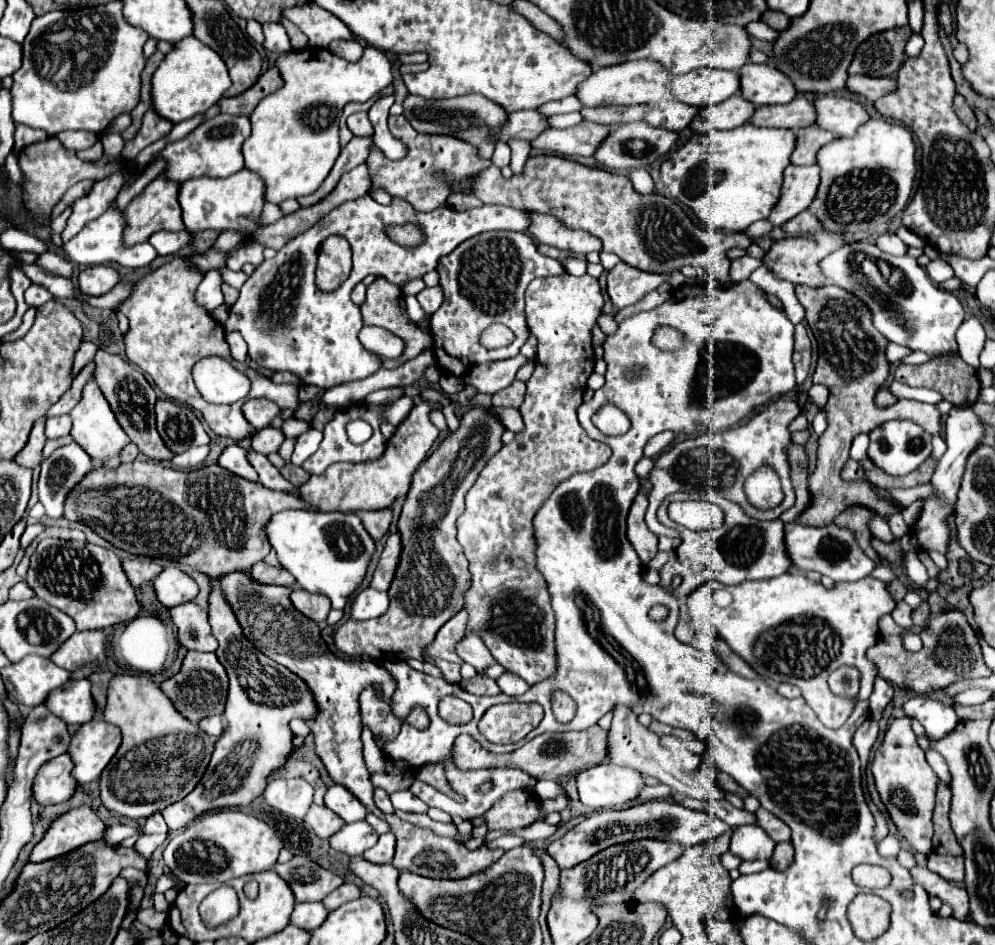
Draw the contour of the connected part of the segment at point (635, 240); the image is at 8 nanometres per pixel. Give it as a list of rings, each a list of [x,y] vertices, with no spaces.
[[[551,154],[529,156],[523,172],[513,174],[509,180],[501,176],[497,166],[491,166],[477,174],[469,186],[473,188],[471,192],[485,204],[503,204],[525,212],[551,214],[567,228],[585,230],[603,242],[605,252],[617,254],[625,264],[639,270],[663,274],[683,266],[699,266],[723,286],[729,284],[731,260],[727,258],[727,250],[749,248],[757,238],[773,230],[769,220],[755,222],[747,234],[723,234],[709,228],[697,228],[671,198],[665,198],[657,192],[643,196],[635,192],[631,180],[623,174],[607,172],[603,168],[589,168]]]

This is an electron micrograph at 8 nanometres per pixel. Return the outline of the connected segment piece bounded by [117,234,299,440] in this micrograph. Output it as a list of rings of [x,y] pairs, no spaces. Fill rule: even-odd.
[[[197,234],[193,244],[185,246],[181,252],[177,252],[173,260],[169,260],[155,272],[149,272],[147,276],[143,276],[137,282],[133,296],[129,300],[125,300],[117,308],[117,312],[127,316],[127,320],[129,320],[129,332],[125,334],[127,358],[133,364],[141,366],[155,380],[155,384],[159,386],[159,390],[163,394],[199,410],[215,434],[227,436],[233,440],[241,440],[247,436],[255,436],[255,428],[245,420],[243,410],[241,410],[241,406],[247,400],[269,398],[269,400],[277,402],[279,408],[295,410],[299,406],[299,402],[297,402],[299,388],[293,384],[275,384],[269,378],[261,376],[259,372],[251,370],[247,364],[237,362],[237,368],[243,368],[243,374],[251,382],[249,394],[241,402],[233,402],[229,406],[215,406],[201,398],[199,390],[195,388],[193,376],[191,376],[191,368],[197,362],[197,358],[205,358],[209,354],[221,354],[227,362],[235,364],[235,360],[231,358],[231,352],[229,352],[229,344],[225,342],[223,328],[193,300],[195,288],[199,286],[199,282],[205,274],[197,272],[197,266],[191,262],[191,256],[193,256],[193,252],[199,252],[201,248],[209,246],[211,242],[213,242],[213,236]]]

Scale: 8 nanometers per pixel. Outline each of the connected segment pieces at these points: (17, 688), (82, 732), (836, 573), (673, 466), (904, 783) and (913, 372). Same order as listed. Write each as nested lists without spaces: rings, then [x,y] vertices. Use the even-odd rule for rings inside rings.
[[[25,656],[21,662],[3,668],[1,676],[11,688],[11,698],[25,706],[43,704],[51,690],[57,690],[71,680],[69,670],[59,668],[43,656]]]
[[[91,720],[83,724],[71,740],[69,754],[75,762],[73,776],[79,784],[93,782],[101,776],[105,766],[121,744],[121,730],[105,720]]]
[[[801,522],[785,524],[785,542],[795,568],[803,572],[815,570],[819,574],[829,576],[833,582],[855,582],[855,580],[867,578],[877,566],[861,550],[861,546],[855,540],[855,534],[849,528],[837,526],[835,522],[829,522],[827,526],[809,526]]]
[[[779,398],[769,402],[761,412],[757,412],[755,416],[749,418],[749,422],[729,428],[729,430],[721,430],[721,432],[705,432],[697,438],[687,438],[685,442],[675,444],[671,450],[663,452],[657,462],[655,468],[651,470],[651,478],[649,482],[653,484],[653,490],[649,494],[649,506],[645,512],[645,524],[649,526],[649,530],[657,536],[679,536],[675,530],[665,528],[655,512],[661,504],[661,500],[671,494],[671,492],[699,492],[703,488],[713,488],[717,490],[717,494],[721,494],[723,498],[737,502],[745,514],[749,514],[755,520],[775,520],[779,518],[787,508],[793,506],[795,502],[795,492],[791,486],[791,478],[789,478],[789,456],[787,456],[787,446],[791,444],[791,432],[789,432],[789,424],[801,414],[801,408],[797,404],[797,400],[791,398]],[[759,466],[771,466],[783,484],[783,492],[785,492],[785,500],[781,502],[781,506],[761,512],[755,510],[743,492],[743,482],[745,478],[757,470]]]
[[[893,718],[883,736],[881,746],[875,752],[871,772],[875,776],[875,786],[885,802],[893,822],[897,824],[899,836],[907,840],[911,850],[929,854],[931,838],[933,838],[933,806],[935,806],[935,790],[939,784],[937,774],[925,760],[925,752],[917,746],[917,736],[911,728],[911,718]]]
[[[949,354],[949,358],[941,356],[937,360],[931,360],[927,364],[921,364],[921,366],[909,366],[909,364],[901,364],[897,370],[895,370],[895,380],[897,382],[903,382],[907,386],[925,386],[925,388],[931,388],[931,390],[937,390],[945,396],[947,402],[955,404],[955,406],[971,406],[975,404],[977,396],[979,396],[979,380],[977,380],[977,370],[969,364],[965,364],[959,354]]]

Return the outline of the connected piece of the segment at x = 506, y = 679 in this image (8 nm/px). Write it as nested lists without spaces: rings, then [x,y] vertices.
[[[503,674],[499,680],[497,680],[497,684],[501,686],[501,690],[505,692],[505,694],[509,694],[509,696],[521,696],[521,694],[525,694],[531,686],[523,680],[523,678],[517,678],[515,674]]]

